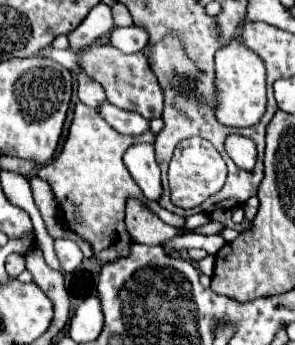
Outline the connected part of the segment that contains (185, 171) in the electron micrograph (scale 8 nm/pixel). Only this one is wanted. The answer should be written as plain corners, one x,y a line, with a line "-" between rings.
190,137
178,143
168,169
170,199
176,207
182,207
182,209
198,207
202,201
214,195
224,185
224,181
226,181
226,163
222,155
206,139

